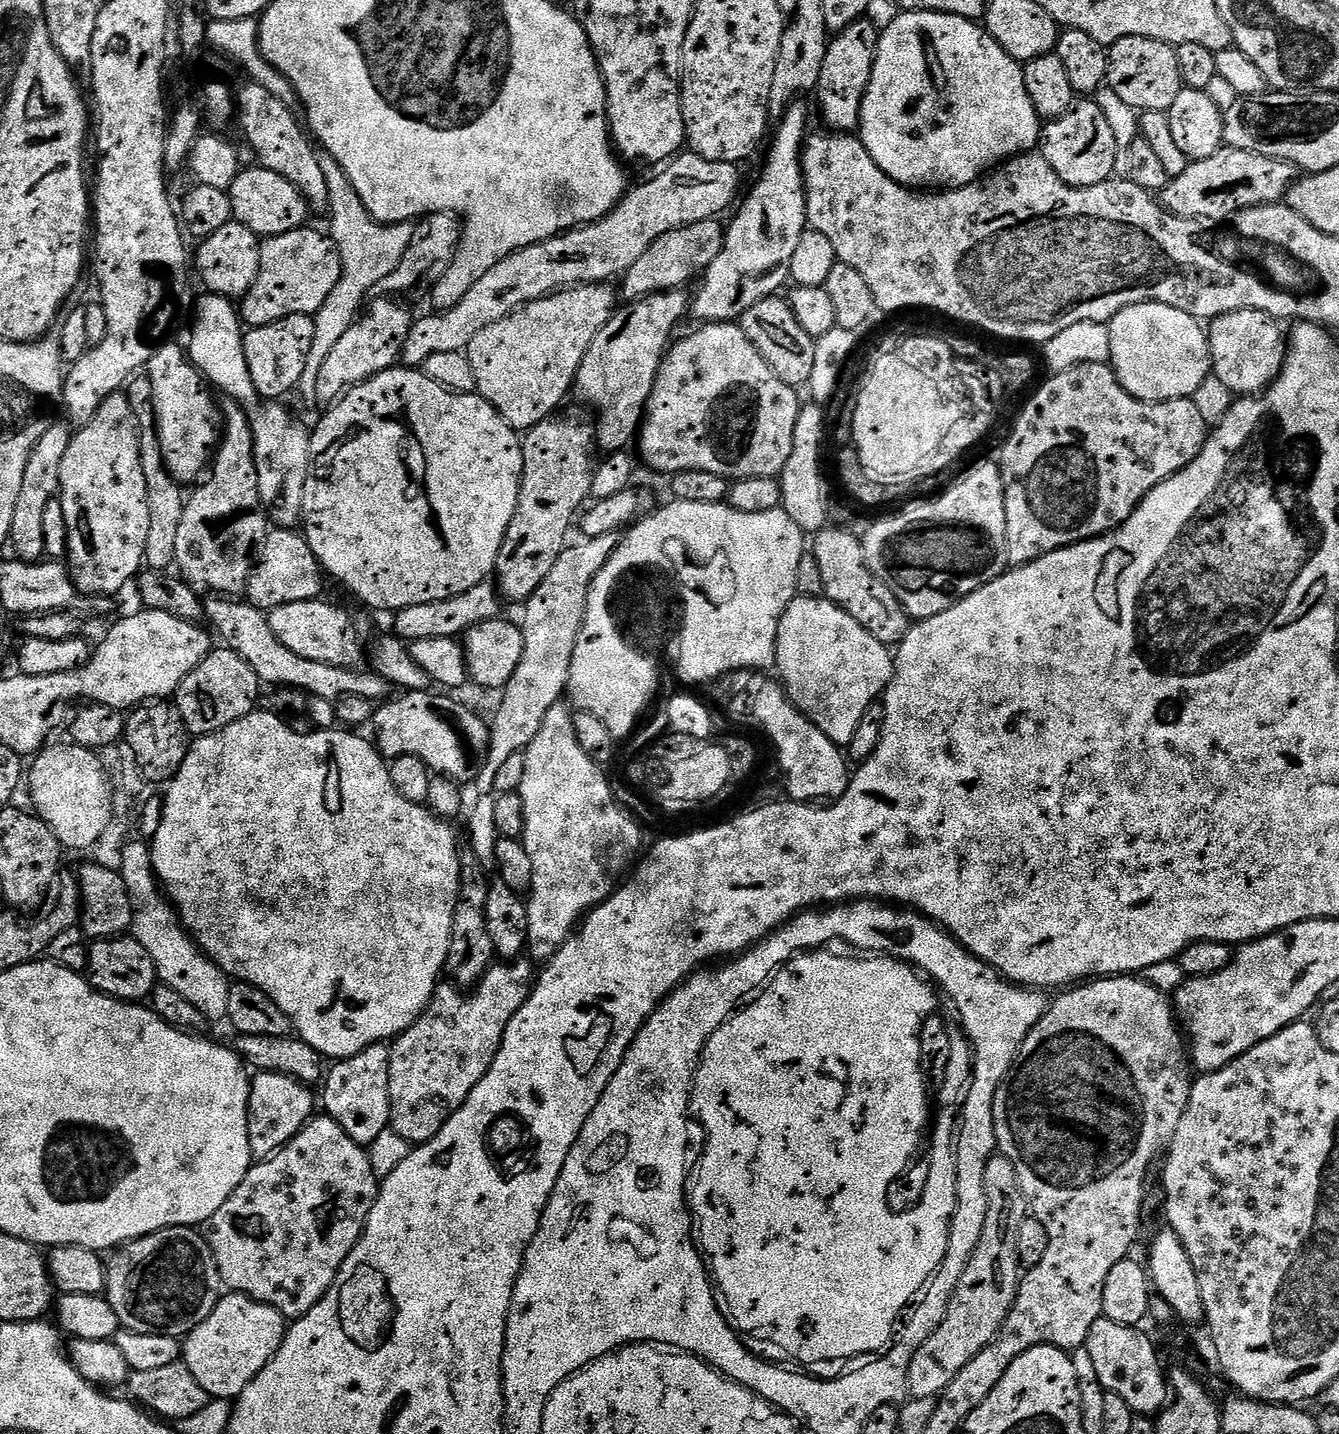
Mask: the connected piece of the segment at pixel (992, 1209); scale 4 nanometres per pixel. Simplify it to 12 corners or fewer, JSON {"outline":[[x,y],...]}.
{"outline":[[986,1166],[986,1230],[908,1367],[935,1396],[1000,1334],[1022,1269],[1018,1174]]}

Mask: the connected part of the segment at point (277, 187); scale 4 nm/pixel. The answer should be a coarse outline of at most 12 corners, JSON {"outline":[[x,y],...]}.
{"outline":[[245,167],[227,191],[235,223],[261,238],[305,227],[304,195]]}

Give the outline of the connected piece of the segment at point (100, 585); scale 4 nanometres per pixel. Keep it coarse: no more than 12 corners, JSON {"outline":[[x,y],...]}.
{"outline":[[123,391],[62,458],[66,567],[115,597],[145,567],[142,437]]}

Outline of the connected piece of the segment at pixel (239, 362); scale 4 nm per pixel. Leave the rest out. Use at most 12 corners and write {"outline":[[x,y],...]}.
{"outline":[[208,292],[188,359],[243,408],[265,509],[299,517],[310,428],[250,378],[242,317]]}

